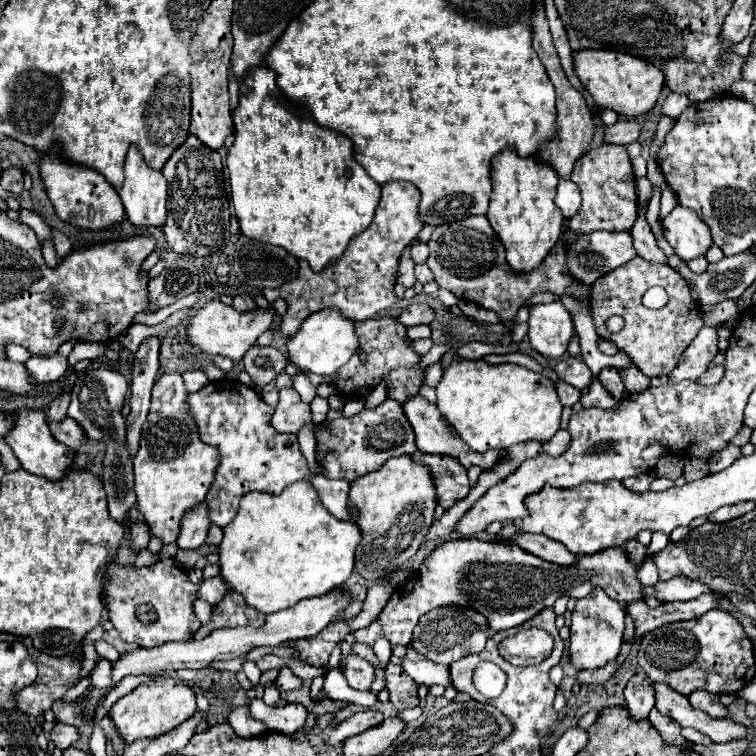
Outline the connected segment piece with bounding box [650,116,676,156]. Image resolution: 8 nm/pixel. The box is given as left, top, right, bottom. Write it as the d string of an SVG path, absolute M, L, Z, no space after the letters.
M662 116L660 118L660 122L658 122L658 130L656 130L656 136L654 136L654 140L652 140L652 148L650 148L650 152L652 152L652 156L656 156L656 150L658 150L658 146L662 144L662 140L664 140L664 136L670 132L670 128L674 126L674 118L670 118L670 116Z

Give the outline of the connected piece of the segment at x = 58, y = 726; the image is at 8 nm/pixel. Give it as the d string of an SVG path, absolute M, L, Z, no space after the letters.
M56 722L54 728L52 728L52 732L50 732L50 740L56 744L56 748L66 750L66 748L70 748L78 740L78 730L74 726Z

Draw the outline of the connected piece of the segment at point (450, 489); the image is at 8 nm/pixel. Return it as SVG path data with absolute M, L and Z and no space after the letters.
M416 450L414 460L432 468L438 504L442 504L444 508L450 508L454 502L466 498L466 494L470 492L466 468L458 460L452 460L452 456L424 454L424 452Z

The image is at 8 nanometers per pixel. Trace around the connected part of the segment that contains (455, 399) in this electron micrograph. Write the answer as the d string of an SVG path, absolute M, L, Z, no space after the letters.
M456 360L452 362L440 384L436 386L438 402L436 406L444 414L444 418L456 428L460 438L476 452L486 450L504 450L512 444L520 442L540 442L546 444L556 430L560 430L560 416L562 416L562 404L556 394L556 384L528 368L522 368L518 364L488 364L486 360Z

